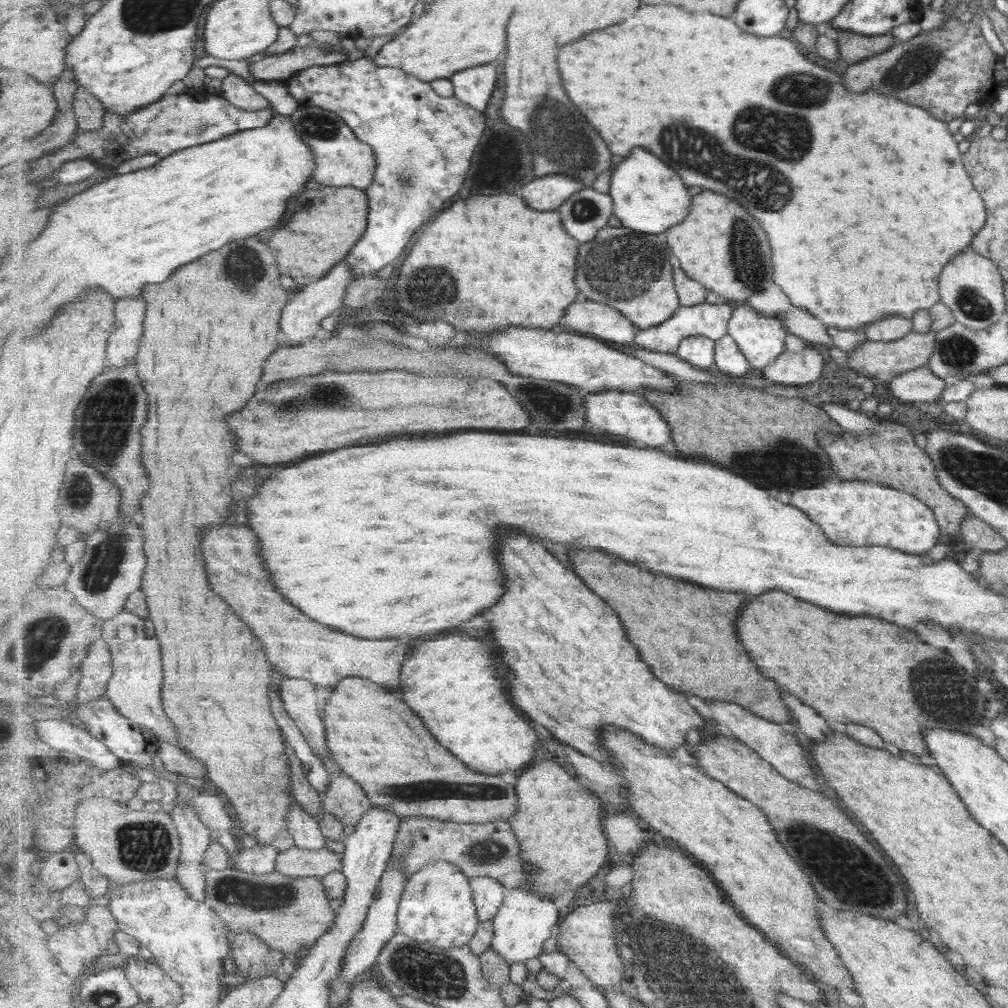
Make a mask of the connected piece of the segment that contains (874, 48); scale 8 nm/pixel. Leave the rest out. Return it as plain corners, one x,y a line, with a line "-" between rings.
837,30
839,54
847,63
859,62
879,52
885,52
895,41
890,33
863,36
856,32

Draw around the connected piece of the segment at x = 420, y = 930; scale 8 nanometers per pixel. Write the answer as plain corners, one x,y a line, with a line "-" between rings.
434,860
407,881
398,910
399,931
439,948
470,945
480,917
470,878
448,860

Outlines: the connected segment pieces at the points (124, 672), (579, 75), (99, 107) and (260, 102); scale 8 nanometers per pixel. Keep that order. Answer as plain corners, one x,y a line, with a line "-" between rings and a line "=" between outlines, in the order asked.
124,610
115,618
104,621
103,639
112,649
114,673
107,688
107,698
116,706
117,712
128,720
139,724
159,743
177,745
180,740
177,725
169,720
163,710
161,686
163,686
163,662
161,662
161,643
156,637
149,621
136,613
=
647,6
645,8
645,18
641,16
641,22
639,20
635,20
635,22
625,20
623,24
615,24
613,28
603,28
601,32
591,32
587,38
581,38
579,42
573,42
573,44
567,44
565,48
561,48
561,76
565,76
565,88
569,88
569,96
573,96
573,102
581,108
581,112
585,112
585,116
589,116
589,122
597,128
597,132
601,132
601,136
605,136
605,140
609,140
609,148
613,148
613,154
629,156
635,146
649,148
653,154
661,156
671,168
677,168
677,172
681,174
685,184
700,186
703,190
715,190
719,194
727,194
729,198
741,202
761,222
761,226
767,230
767,236
769,236
769,240
773,244
773,266
775,266
775,274
777,274
775,284
779,284
787,292
787,296
789,296
793,305
804,307
811,316
818,318
823,326
831,326
839,330
859,330
864,328
866,324
877,322
887,316
901,316
910,319
915,311
931,308
936,302
940,302
937,278
939,278
941,268
955,254
959,254
963,248
967,248
973,234
983,226
985,212
983,212
982,200
979,198
979,194
977,194
969,176
965,172
965,168
961,164
962,154
957,150
957,143
947,130
946,123
933,118
924,108
917,108
891,96
881,96
876,92
849,92
844,87
842,75
823,69
823,67
809,61
807,57
799,52
797,41
793,38
785,39
779,37
779,35
753,36
753,34
743,32
731,18
723,18
723,16
715,16
715,14
707,14
707,12
685,12
683,8
677,8
677,6
=
78,88
74,100
74,109
81,129
94,131
104,125
107,110
105,110
104,104
87,89
=
230,73
221,80
221,94
235,103
239,108
256,111
271,108
267,98
263,98
253,86
250,86
245,79
237,74

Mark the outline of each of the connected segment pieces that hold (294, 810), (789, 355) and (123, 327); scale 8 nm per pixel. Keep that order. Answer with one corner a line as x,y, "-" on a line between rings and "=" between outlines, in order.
293,794
287,824
297,847
319,850
325,846
326,837
322,834
319,820
308,814
=
811,346
801,352
785,351
775,362
763,369
766,382
781,384
807,384
815,382
821,374
823,361
821,355
=
125,298
117,302
116,331
108,342
109,367
127,366
135,360
143,338
143,320
145,320
145,299

